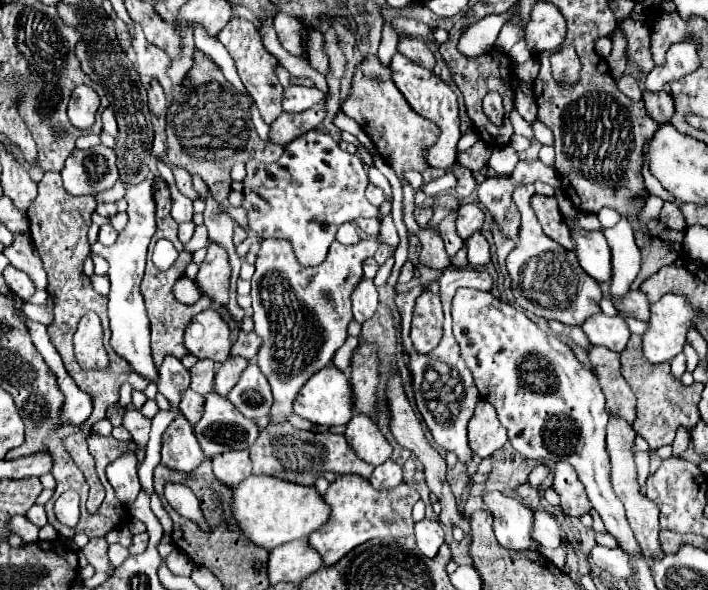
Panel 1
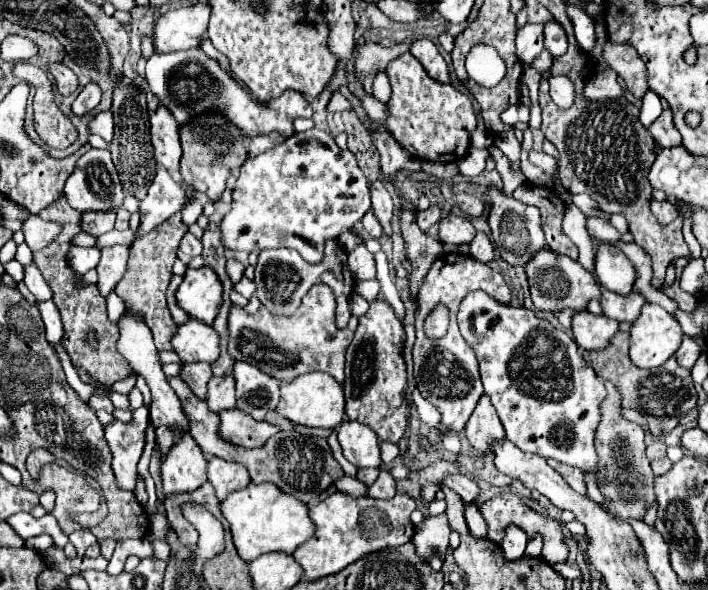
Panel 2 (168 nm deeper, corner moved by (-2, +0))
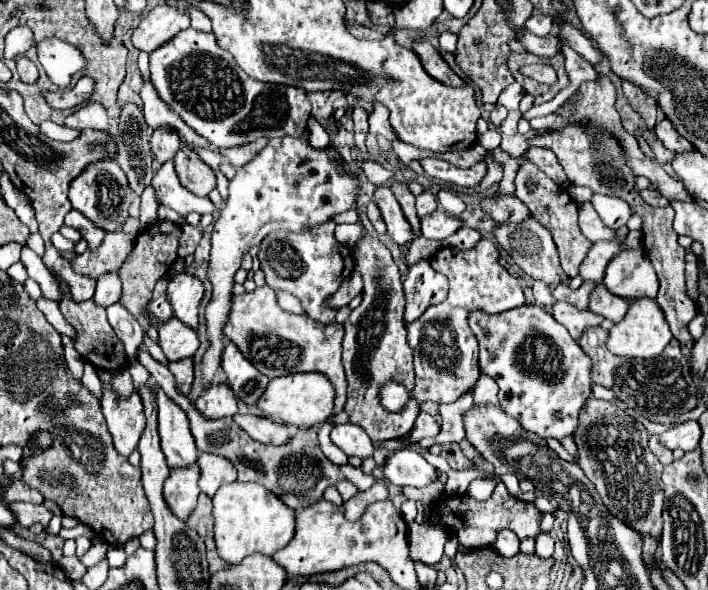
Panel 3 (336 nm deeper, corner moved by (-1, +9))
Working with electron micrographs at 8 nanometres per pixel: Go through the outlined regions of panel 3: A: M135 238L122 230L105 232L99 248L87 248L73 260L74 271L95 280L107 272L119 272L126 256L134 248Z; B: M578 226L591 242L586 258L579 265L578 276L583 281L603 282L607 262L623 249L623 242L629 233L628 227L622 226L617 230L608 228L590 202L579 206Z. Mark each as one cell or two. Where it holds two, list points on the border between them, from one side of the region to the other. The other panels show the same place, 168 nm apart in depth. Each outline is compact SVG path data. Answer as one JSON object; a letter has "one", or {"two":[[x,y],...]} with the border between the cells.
{"A":"one","B":{"two":[[616,230],[616,237],[613,240],[598,240],[591,244]]}}

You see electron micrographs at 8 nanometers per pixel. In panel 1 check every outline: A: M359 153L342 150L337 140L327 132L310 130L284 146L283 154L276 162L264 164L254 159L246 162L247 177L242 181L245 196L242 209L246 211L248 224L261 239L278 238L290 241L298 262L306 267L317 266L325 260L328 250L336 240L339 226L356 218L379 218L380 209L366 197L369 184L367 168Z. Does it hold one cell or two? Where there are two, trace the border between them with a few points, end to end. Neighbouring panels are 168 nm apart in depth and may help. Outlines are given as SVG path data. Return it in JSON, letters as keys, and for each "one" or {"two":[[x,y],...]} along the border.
{"A":"one"}

